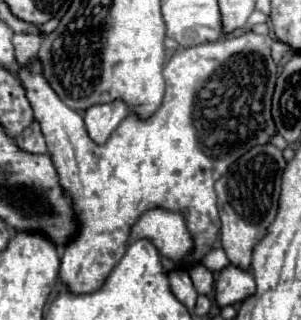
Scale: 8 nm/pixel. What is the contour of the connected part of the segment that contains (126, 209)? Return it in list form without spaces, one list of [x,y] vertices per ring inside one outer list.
[[[247,33],[235,39],[223,39],[213,43],[207,41],[203,45],[193,45],[177,51],[163,69],[167,89],[161,107],[147,119],[129,113],[119,123],[115,133],[111,133],[105,145],[97,145],[91,141],[85,129],[83,115],[67,107],[57,97],[57,93],[45,81],[39,61],[31,61],[27,67],[17,71],[17,77],[23,81],[27,99],[35,111],[35,119],[41,123],[41,131],[47,139],[47,151],[51,153],[53,163],[59,171],[61,185],[65,193],[73,197],[73,207],[81,221],[79,237],[63,249],[59,271],[59,277],[73,293],[91,293],[101,287],[109,271],[123,257],[133,223],[139,219],[141,213],[153,207],[181,211],[195,239],[195,253],[183,263],[173,263],[171,259],[163,257],[165,271],[195,265],[195,261],[201,261],[203,255],[213,247],[221,229],[217,195],[213,187],[215,181],[231,167],[233,161],[243,157],[243,153],[247,153],[255,145],[267,145],[269,139],[277,133],[271,117],[271,97],[277,81],[277,63],[271,57],[271,43],[273,37],[269,35]]]

